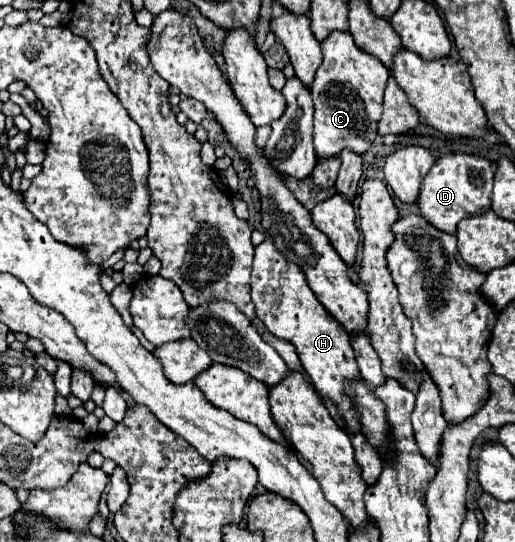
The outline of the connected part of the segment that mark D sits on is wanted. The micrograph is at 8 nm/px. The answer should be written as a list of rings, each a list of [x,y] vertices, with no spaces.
[[[444,154],[436,160],[436,164],[430,168],[426,178],[420,186],[418,196],[418,208],[420,214],[438,230],[454,234],[456,224],[472,214],[480,214],[490,208],[490,194],[492,194],[492,178],[494,178],[494,166],[484,156],[478,154]]]

